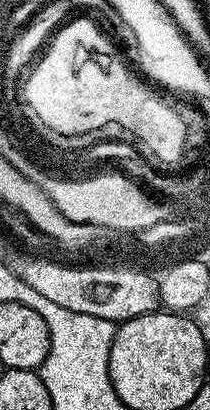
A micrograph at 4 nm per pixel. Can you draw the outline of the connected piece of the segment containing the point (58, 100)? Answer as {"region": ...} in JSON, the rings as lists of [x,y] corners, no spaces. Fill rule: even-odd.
{"region":[[[88,17],[75,18],[66,21],[52,35],[48,43],[49,58],[41,62],[41,70],[37,70],[37,74],[33,74],[33,82],[29,82],[29,102],[33,102],[37,114],[41,114],[41,118],[45,118],[45,122],[49,122],[49,126],[54,126],[57,130],[78,130],[90,135],[89,126],[95,126],[98,131],[103,130],[101,122],[114,121],[129,126],[127,134],[130,137],[137,137],[165,165],[165,168],[172,168],[177,153],[181,151],[182,139],[179,115],[175,108],[166,99],[164,102],[148,81],[140,77],[137,79],[129,71],[128,64],[124,62],[126,59],[120,53],[112,54],[113,46],[115,47],[114,39],[96,21]]]}

